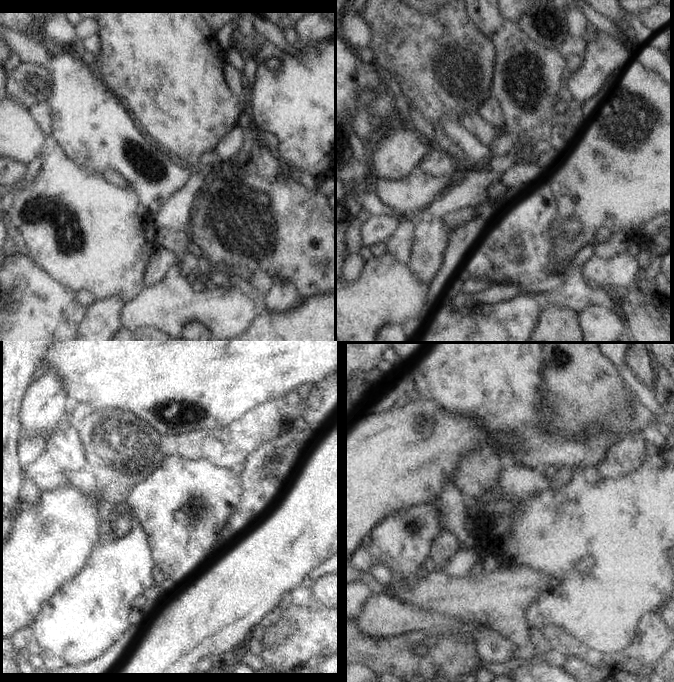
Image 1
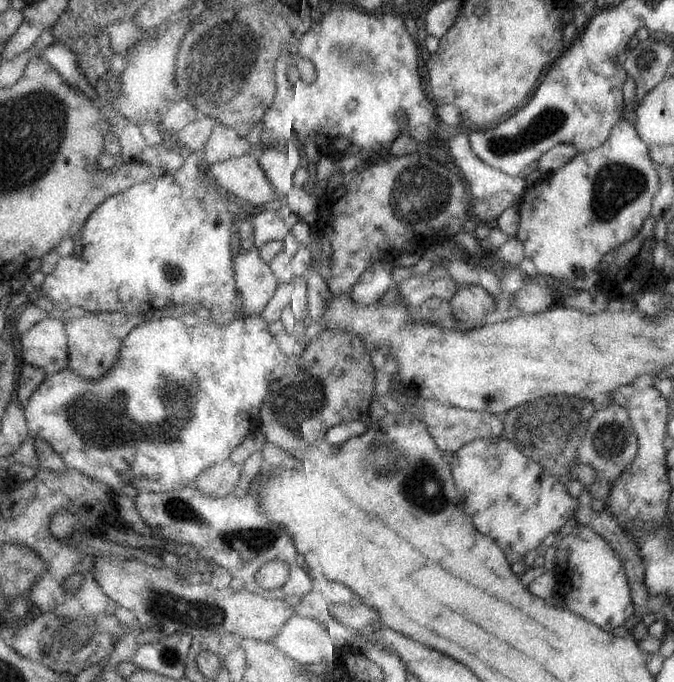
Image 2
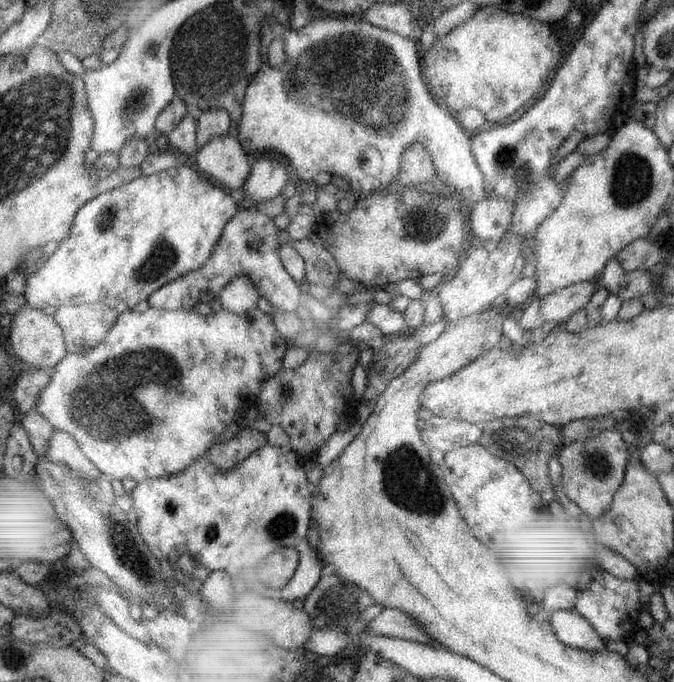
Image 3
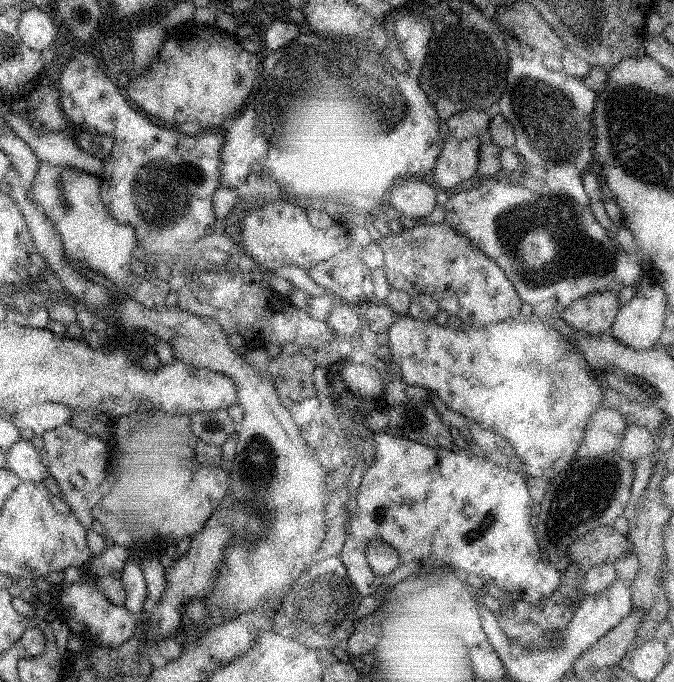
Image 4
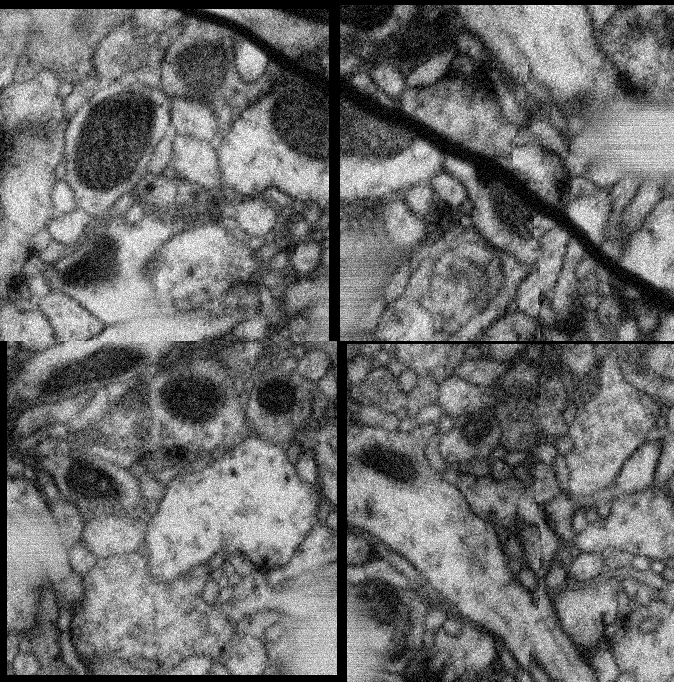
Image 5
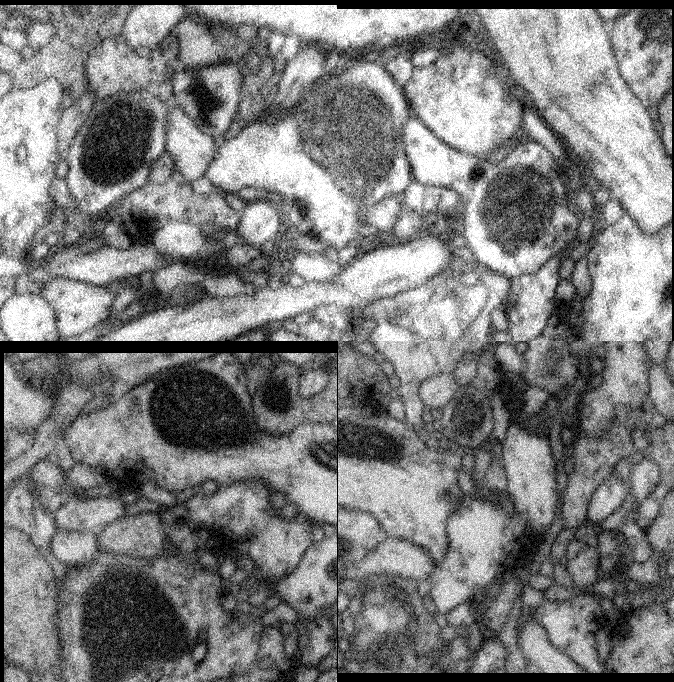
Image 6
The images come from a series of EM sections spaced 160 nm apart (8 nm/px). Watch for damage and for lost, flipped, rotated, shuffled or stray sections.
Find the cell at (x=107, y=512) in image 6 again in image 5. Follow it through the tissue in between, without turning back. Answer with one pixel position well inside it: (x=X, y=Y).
(x=72, y=522)

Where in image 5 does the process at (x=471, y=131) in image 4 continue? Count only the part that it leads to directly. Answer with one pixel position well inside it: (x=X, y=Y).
(x=191, y=117)

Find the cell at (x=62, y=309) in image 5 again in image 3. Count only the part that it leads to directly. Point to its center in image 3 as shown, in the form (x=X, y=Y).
(x=85, y=325)

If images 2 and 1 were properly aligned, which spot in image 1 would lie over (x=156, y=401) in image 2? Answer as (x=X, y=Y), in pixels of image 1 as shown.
(x=519, y=378)

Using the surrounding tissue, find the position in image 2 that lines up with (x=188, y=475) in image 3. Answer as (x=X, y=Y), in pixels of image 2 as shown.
(x=191, y=484)

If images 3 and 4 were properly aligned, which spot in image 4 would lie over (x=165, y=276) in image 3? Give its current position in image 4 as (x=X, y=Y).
(x=501, y=277)

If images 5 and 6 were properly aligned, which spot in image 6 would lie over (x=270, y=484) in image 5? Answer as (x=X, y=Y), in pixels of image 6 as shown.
(x=264, y=501)

